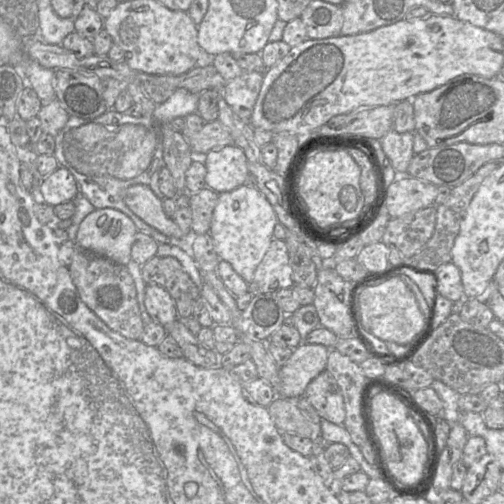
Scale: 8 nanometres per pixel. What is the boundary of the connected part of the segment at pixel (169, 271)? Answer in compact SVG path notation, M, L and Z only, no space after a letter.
M155 255L141 266L141 271L146 284L163 287L175 300L178 319L192 316L200 290L178 259Z

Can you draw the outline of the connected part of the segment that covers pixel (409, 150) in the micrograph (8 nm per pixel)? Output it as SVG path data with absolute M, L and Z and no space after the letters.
M391 129L380 139L382 149L397 172L405 173L414 155L413 132L398 133Z

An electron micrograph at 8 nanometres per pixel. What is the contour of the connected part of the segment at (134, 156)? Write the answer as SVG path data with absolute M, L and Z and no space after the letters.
M184 88L176 89L165 102L156 105L151 117L134 117L126 113L117 112L114 108L108 109L94 119L82 119L76 116L69 117L66 125L55 136L55 151L53 154L59 163L59 167L68 169L75 177L80 191L73 199L75 213L71 218L72 223L67 229L68 240L75 241L82 220L95 209L114 208L127 215L139 231L151 236L158 243L177 246L191 252L192 235L183 235L183 237L175 238L160 233L128 208L124 202L124 191L132 185L144 184L149 186L160 200L164 200L165 196L159 188L160 171L166 166L163 158L161 124L169 123L176 117L186 117L189 114L197 113L199 95Z

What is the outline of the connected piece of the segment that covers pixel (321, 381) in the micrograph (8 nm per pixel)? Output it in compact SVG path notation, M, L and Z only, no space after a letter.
M324 370L306 387L304 396L321 419L343 425L346 412L342 392L332 375Z

